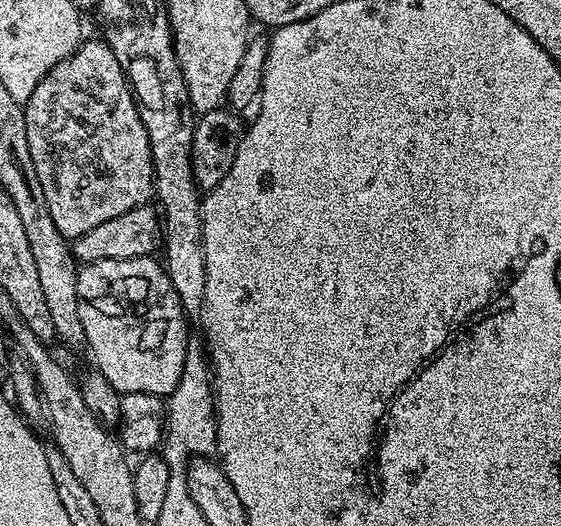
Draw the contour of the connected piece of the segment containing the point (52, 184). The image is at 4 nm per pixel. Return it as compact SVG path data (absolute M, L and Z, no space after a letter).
M103 38L81 42L76 52L54 65L54 69L38 81L23 109L34 173L38 173L38 185L42 185L50 217L54 217L54 225L58 225L58 233L62 233L65 239L71 241L82 237L82 233L90 233L90 229L121 213L145 206L153 198L150 137L146 125L142 125L128 77Z

